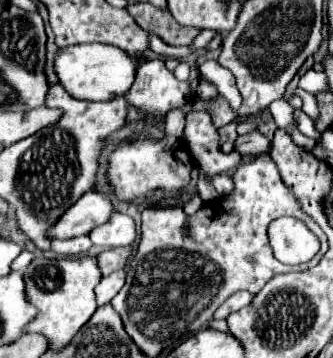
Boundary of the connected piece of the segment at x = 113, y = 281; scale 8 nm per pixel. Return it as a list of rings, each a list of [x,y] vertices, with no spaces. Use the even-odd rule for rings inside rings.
[[[118,270],[118,272],[112,272],[110,276],[104,276],[102,282],[96,286],[98,306],[110,304],[110,300],[112,300],[112,298],[120,292],[120,288],[124,286],[124,280],[126,280],[126,270]]]

